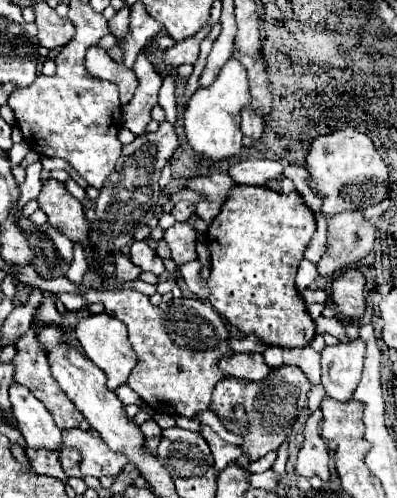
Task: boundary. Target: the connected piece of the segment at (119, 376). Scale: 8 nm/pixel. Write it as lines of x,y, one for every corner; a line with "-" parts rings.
98,313
98,315
88,315
84,319
78,321
76,325
76,337
86,353
88,359
92,359
108,377
108,389
114,391
116,387
124,385
130,371
136,365
136,353
132,349
132,345
128,343
128,335
126,335
126,325
122,325
122,321
110,317
108,313

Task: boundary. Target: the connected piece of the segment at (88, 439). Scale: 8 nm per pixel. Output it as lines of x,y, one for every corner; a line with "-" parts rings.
64,429
62,443
66,447
80,451
84,463
84,475
92,477
118,475
128,463
124,455
114,453
98,435
82,429

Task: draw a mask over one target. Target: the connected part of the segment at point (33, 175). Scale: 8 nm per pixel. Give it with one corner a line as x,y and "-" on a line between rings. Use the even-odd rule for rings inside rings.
34,161
32,165
26,167
26,181
20,185
20,197
18,199
18,210
26,205
30,200
36,199
40,193
40,173
42,173
42,163

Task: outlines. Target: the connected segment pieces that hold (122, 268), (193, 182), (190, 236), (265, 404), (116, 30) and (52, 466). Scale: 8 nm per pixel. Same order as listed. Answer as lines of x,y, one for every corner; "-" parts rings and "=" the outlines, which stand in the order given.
114,255
114,267
116,267
116,279
118,281
134,281
140,275
140,269
126,257
126,255
=
212,173
206,177
190,177
186,181
186,189
194,189
200,195
204,195
208,201
222,205
228,197
228,191
232,189
232,179
228,173
=
174,223
170,229
166,229
164,241
172,251
176,265
196,259
196,233
190,223
=
282,365
278,369
272,369
270,375
262,381
240,381
236,377
224,377
218,381
214,393
212,393
212,411
218,417
232,417
234,407
242,405
246,415
248,415
248,427
246,433
242,435
244,445
240,445
242,453
250,457
250,461
262,459
266,453
276,451
286,437
292,431
292,425
298,419
298,413
306,407
306,395
310,391
310,381
298,367
=
130,7
120,9
110,21
108,21
110,33
114,37
126,37
130,33
=
26,447
26,455
30,459
32,469
38,475
52,475
52,477
58,477
60,481
68,479
60,467
56,449
30,449
30,447

